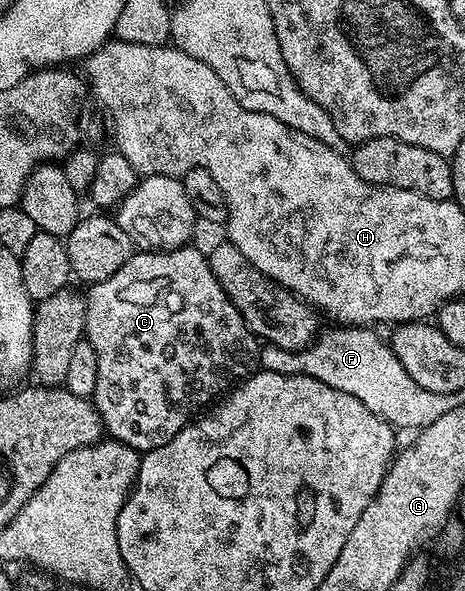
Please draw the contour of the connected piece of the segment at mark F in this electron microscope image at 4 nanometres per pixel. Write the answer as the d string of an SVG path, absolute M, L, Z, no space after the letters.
M346 324L335 329L339 330L324 329L303 350L264 345L259 352L259 365L269 372L304 374L329 384L329 388L337 388L337 392L349 392L349 396L357 396L357 400L361 400L369 412L381 416L400 431L418 431L447 411L448 399L421 388L421 384L417 384L417 380L405 372L390 345L371 331L374 329Z

